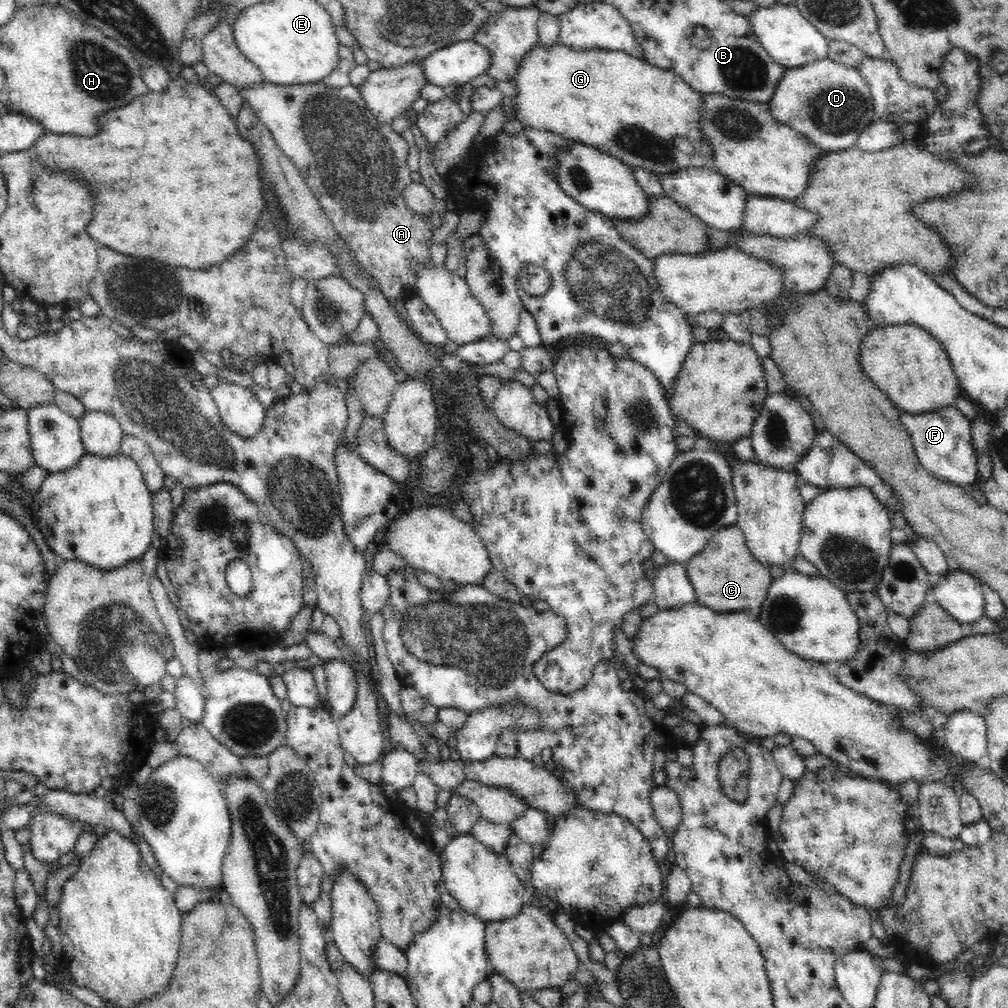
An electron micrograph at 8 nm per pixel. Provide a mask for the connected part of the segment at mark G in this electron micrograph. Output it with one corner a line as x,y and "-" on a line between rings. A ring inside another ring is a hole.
538,42
519,64
510,114
526,128
544,129
615,156
630,167
671,174
681,168
710,167
714,148
702,133
704,97
674,71
656,68
641,57
622,51
576,51
557,42
547,48

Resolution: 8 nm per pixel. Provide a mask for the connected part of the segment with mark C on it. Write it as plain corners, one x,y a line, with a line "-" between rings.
736,525
716,531
703,550
685,562
685,567
700,605
719,613
745,611
753,618
758,618
768,588
775,579
770,575
770,567
752,556
742,529

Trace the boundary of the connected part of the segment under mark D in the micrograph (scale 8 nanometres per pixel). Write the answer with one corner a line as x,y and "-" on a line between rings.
828,57
788,69
775,86
768,109
774,120
787,124
824,151
854,147
856,139
875,120
870,84
858,68
832,62

